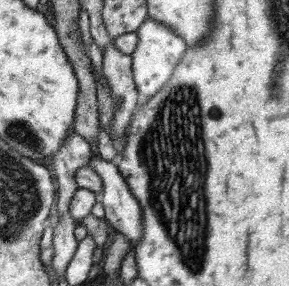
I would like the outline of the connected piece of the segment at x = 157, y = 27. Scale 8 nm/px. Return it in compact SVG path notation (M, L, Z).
M144 18L142 24L134 31L138 33L138 44L130 54L131 72L136 92L140 95L141 100L146 100L150 96L154 96L154 92L158 92L168 82L174 66L180 62L187 46L184 44L184 40L181 40L180 36L176 36L168 26L148 18Z

